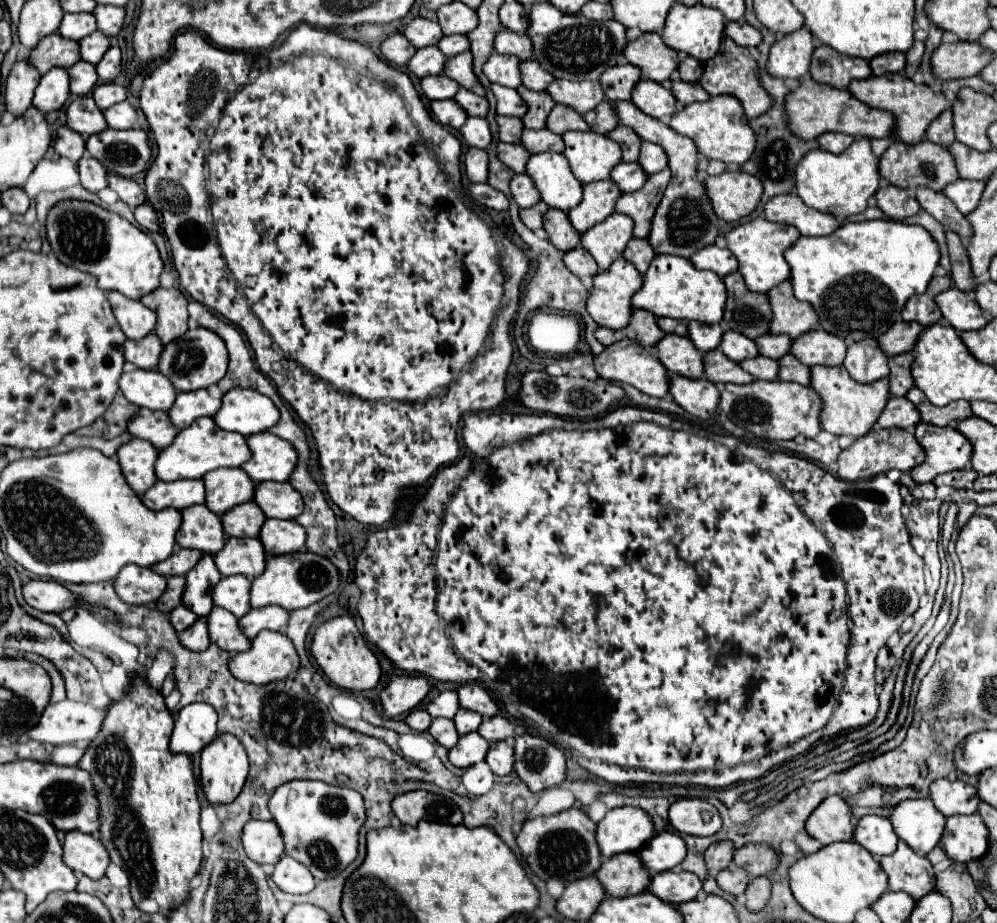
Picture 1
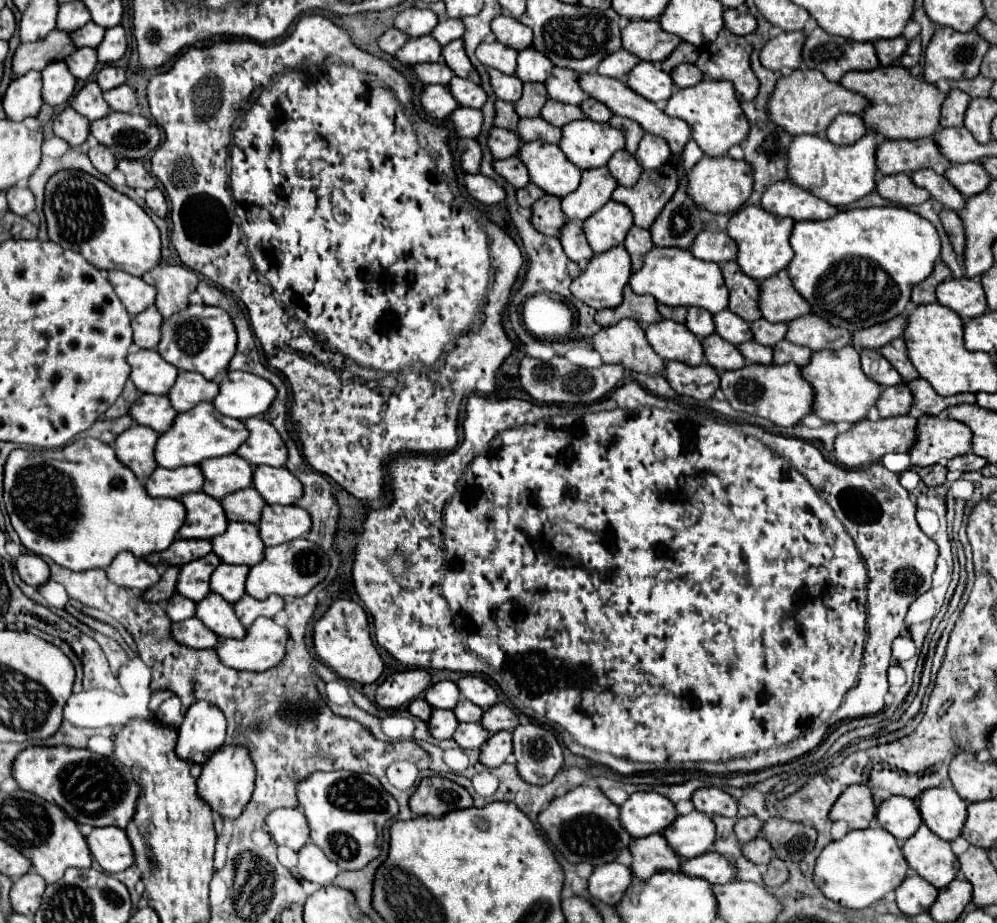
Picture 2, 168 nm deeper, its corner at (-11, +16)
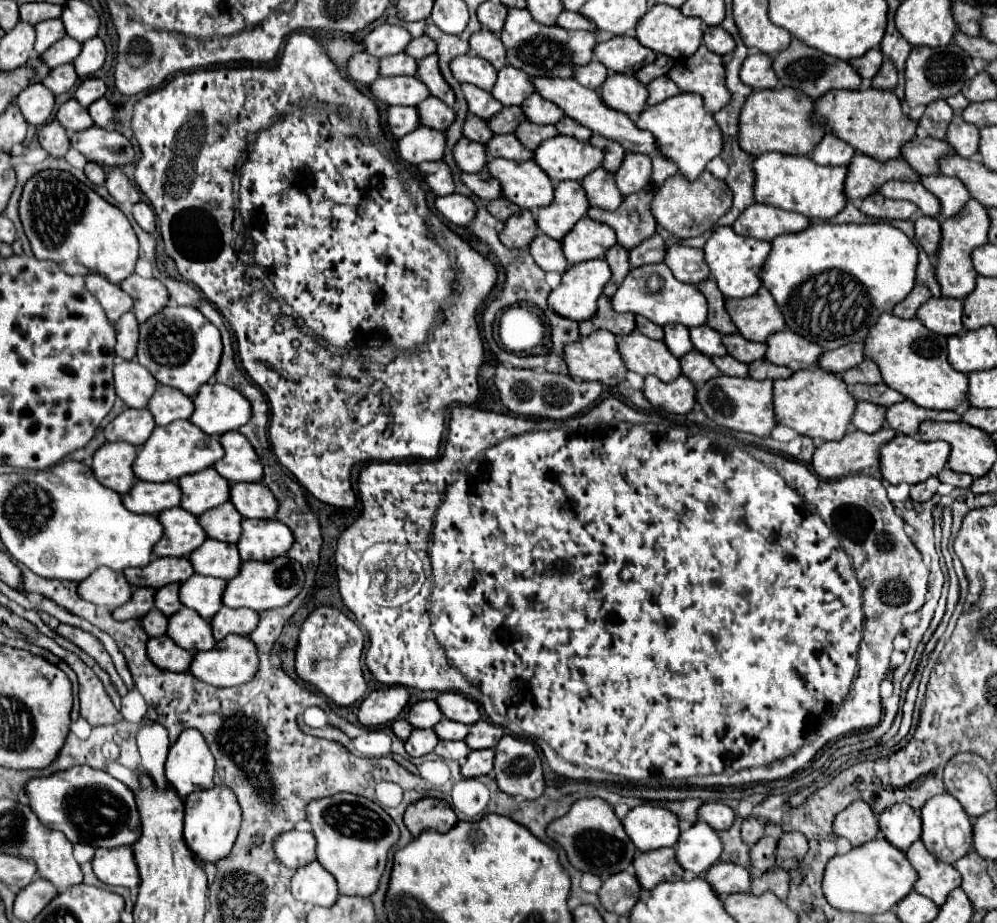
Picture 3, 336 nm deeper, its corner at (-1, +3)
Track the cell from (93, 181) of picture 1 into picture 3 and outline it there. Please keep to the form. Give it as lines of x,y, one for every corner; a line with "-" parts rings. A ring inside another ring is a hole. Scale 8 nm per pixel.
87,163
85,165
85,175
95,185
103,185
105,183
105,171
103,171
103,167
99,163

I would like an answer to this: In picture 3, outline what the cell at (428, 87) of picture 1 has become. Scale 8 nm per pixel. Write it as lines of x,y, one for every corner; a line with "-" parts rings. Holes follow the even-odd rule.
379,77
369,89
385,105
415,107
429,97
427,87
415,77

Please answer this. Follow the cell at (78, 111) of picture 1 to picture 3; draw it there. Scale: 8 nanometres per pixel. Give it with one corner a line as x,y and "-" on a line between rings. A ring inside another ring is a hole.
75,99
65,101
59,111
57,111
57,121
67,129
67,131
83,131
93,125
89,113
85,107
81,107

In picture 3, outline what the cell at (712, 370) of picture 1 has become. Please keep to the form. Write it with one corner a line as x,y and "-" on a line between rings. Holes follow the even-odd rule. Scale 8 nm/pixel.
689,351
687,355
683,355
679,363
681,363
681,373
689,377
695,385
701,385
719,375
719,369
713,365
713,361
697,351

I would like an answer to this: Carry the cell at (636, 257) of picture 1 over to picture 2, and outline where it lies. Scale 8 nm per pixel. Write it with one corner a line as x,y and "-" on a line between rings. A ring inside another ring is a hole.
633,226
633,228
627,232
627,238
625,238
623,244
625,244
625,248
627,248
629,254
631,254
633,272
641,270
641,268
643,268
645,254
653,248
653,240
651,240
651,236
649,236
649,230
643,230
643,228

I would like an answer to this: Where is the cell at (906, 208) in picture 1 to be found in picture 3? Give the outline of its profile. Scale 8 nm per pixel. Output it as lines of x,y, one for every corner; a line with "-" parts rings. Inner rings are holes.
873,193
863,199
861,213
875,219
911,219
911,215
917,211
915,203
911,201
897,201
897,199
885,199
879,193

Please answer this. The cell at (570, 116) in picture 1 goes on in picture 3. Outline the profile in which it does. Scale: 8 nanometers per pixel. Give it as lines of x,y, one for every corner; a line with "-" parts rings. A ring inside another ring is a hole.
523,121
519,125
519,129
515,129
515,137
519,139
519,143
525,145
525,149
531,149
531,151
535,151
541,141
555,137
555,135
557,135
557,129
553,125
543,127
543,125
535,125
531,121

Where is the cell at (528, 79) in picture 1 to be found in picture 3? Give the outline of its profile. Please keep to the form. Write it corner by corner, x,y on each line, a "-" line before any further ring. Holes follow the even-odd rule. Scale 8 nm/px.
505,65
497,73
497,81
495,87
491,89
491,95
505,107
511,107
511,105
521,105
523,99
527,99
533,91
535,89
527,73
521,73
519,69

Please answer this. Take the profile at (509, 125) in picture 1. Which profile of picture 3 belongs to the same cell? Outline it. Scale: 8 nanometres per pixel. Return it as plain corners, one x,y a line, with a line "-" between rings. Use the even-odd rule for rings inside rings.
467,115
465,119
465,125
463,125
463,137
471,139
471,141
477,141
477,143
487,143
491,139
491,129
487,127
487,121
475,117
475,115

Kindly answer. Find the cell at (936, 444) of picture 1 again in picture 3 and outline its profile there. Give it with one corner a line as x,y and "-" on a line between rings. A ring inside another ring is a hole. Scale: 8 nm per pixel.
909,435
893,437
879,451
881,451
879,453
881,477
891,485
899,485
899,483
915,485
915,483
921,483
933,475
939,475
939,471
943,471
943,467
947,465
947,457
949,457
949,445
945,441
923,443
923,441
909,437

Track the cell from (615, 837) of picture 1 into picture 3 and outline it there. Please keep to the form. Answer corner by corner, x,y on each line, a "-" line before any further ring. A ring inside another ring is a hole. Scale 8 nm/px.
639,805
623,819
623,827
639,851
673,847
679,839
679,819
663,807

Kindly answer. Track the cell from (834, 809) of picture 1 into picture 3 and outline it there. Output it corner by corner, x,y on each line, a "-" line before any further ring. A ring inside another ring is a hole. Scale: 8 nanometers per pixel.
853,801
835,817
833,833
847,837
851,845
863,845
879,835
879,821
865,801

